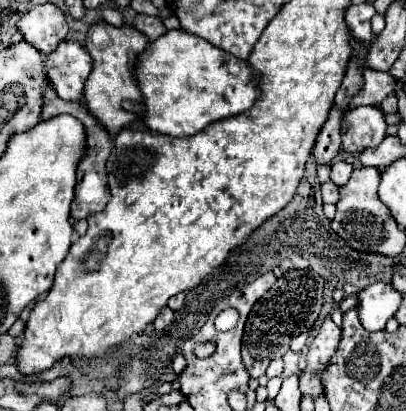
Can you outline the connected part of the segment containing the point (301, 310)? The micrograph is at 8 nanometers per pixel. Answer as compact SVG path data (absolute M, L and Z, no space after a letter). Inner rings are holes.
M290 269L276 279L272 289L260 301L256 301L256 305L248 315L242 339L242 361L252 379L264 375L270 361L282 357L288 351L294 335L300 335L302 331L314 325L322 309L322 289L324 289L324 279L316 271Z

